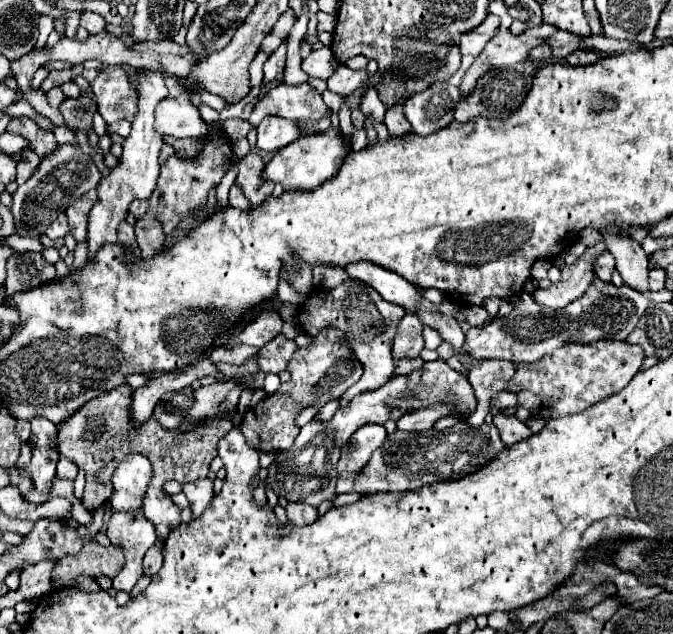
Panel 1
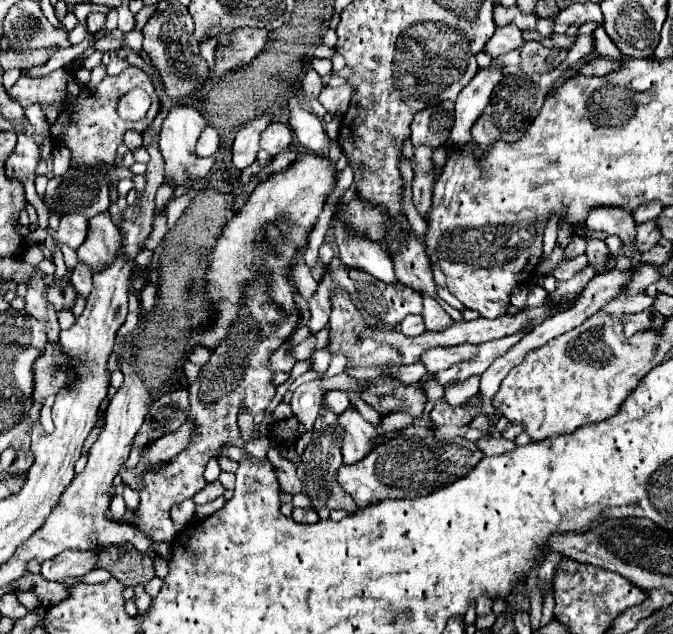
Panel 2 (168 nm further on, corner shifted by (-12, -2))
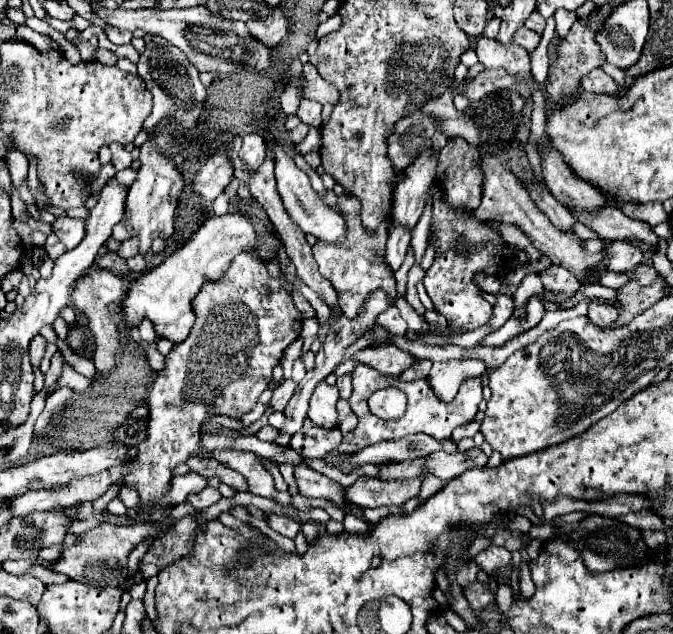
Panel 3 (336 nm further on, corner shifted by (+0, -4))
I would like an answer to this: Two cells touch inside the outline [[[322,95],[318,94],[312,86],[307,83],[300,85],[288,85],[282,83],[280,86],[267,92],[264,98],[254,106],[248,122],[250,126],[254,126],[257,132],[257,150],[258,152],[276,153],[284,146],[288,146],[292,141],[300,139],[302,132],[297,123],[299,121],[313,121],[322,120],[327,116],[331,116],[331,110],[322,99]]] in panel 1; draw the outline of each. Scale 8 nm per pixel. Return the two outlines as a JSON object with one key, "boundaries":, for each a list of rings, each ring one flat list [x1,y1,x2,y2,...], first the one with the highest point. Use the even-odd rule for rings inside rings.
{"boundaries":[[[307,83,300,85,280,86,267,92,264,98,254,106,248,122,257,128,265,116,280,116,293,122,322,120,331,116,331,110,312,86]],[[265,116,256,128,258,152,276,153,292,141,300,139,302,132,297,122,280,116]]]}

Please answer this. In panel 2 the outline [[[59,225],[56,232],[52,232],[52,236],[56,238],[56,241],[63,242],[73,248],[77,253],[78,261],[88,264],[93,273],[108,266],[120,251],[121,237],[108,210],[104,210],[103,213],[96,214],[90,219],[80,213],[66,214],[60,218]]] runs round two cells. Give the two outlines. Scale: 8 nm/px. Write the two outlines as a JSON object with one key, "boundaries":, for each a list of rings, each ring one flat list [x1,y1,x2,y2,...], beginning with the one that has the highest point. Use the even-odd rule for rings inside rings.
{"boundaries":[[[108,210,92,216,87,227,87,238,75,251,78,261,88,264,92,272,96,273,108,266,119,253,121,237]],[[66,214,60,218,60,227,56,232,52,232,52,236,56,241,67,244,74,250,78,249,88,233,88,218,82,214]]]}

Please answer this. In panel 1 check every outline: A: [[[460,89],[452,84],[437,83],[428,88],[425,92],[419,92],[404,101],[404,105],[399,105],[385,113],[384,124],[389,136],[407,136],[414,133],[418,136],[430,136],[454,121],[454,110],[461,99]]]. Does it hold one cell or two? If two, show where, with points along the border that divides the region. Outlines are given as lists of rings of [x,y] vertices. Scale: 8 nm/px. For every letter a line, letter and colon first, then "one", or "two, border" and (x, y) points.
A: two, border (403, 105), (403, 116), (413, 132)

